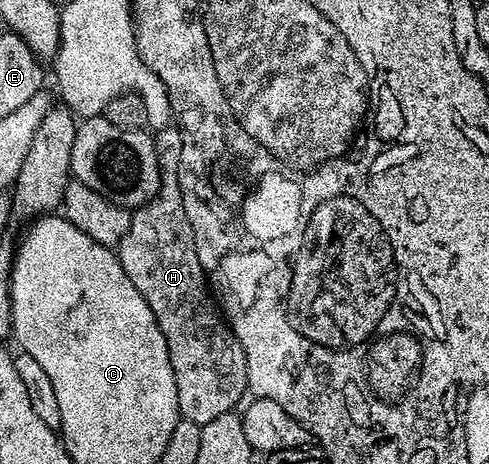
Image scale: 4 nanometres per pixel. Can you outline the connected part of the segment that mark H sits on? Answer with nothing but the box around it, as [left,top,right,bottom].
[114,126,248,424]

